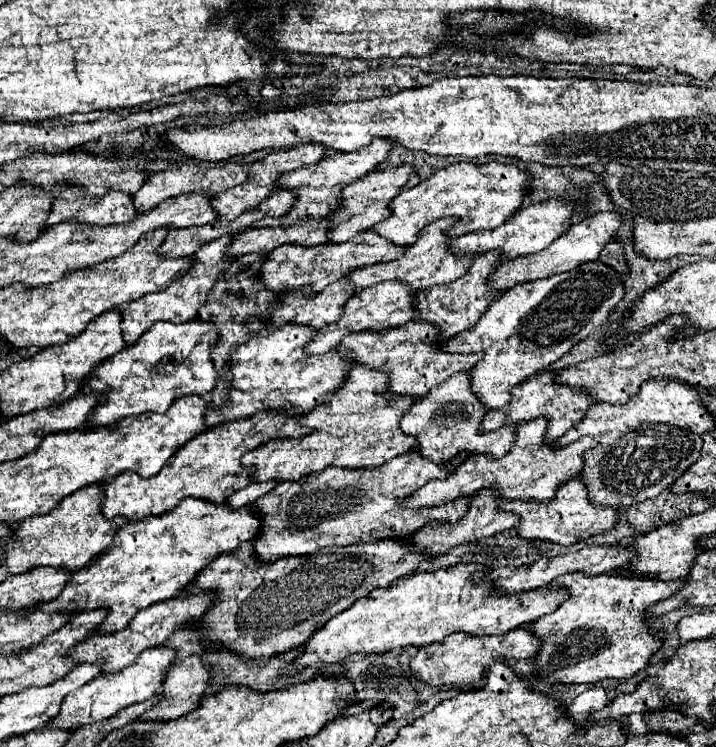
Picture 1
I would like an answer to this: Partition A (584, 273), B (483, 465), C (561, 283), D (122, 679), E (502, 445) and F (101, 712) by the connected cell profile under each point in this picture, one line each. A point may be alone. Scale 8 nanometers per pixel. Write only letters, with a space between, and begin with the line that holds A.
A C
B
D F
E

